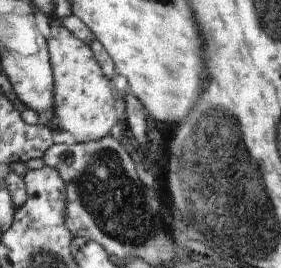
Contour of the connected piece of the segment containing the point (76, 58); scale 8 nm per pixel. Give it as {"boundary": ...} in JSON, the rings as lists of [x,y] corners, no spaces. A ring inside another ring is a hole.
{"boundary":[[[54,20],[50,24],[51,37],[46,39],[50,66],[53,76],[53,101],[54,101],[54,128],[57,130],[69,131],[77,142],[92,142],[101,139],[103,136],[109,136],[113,125],[119,123],[117,120],[117,111],[115,110],[115,99],[111,88],[113,84],[101,71],[101,66],[93,57],[90,45],[77,39],[65,26],[56,23]]]}

